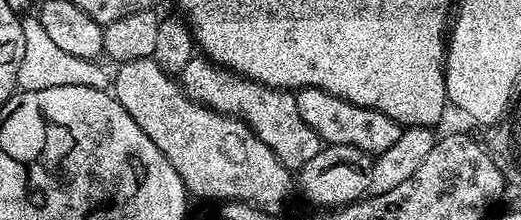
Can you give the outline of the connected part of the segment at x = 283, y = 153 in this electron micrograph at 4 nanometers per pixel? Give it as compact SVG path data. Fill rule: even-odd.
M193 57L186 61L186 69L178 76L180 88L195 103L208 107L223 115L229 115L242 122L258 136L290 169L299 169L306 165L306 161L318 157L321 149L320 138L306 121L302 121L298 113L298 101L291 90L282 87L267 87L258 81L239 75L237 71L230 71L226 67L219 67L204 57Z

